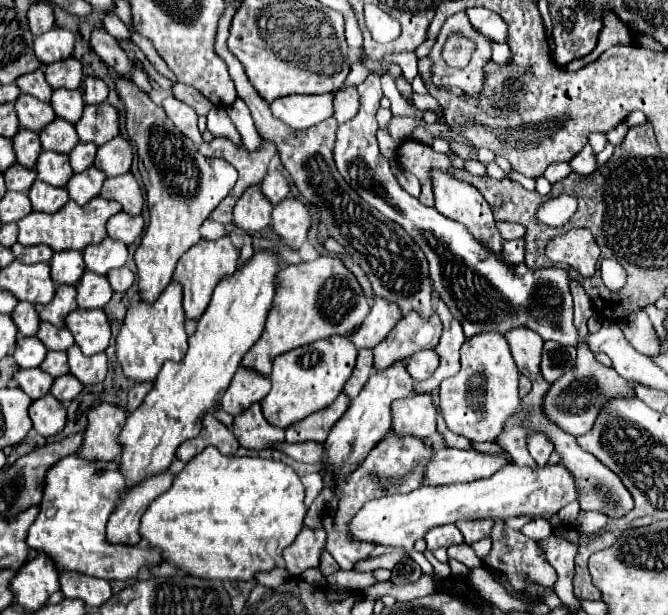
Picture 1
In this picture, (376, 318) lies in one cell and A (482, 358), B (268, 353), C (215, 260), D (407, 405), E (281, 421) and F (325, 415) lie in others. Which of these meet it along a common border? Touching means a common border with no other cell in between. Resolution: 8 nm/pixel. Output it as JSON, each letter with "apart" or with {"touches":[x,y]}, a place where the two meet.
{"A":"apart","B":{"touches":[363,319]},"C":"apart","D":"apart","E":{"touches":[352,343]},"F":"apart"}

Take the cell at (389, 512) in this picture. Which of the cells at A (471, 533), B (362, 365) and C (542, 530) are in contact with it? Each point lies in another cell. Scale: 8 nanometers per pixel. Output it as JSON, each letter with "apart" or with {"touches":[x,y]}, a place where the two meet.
{"A":{"touches":[474,519]},"B":"apart","C":{"touches":[539,517]}}

